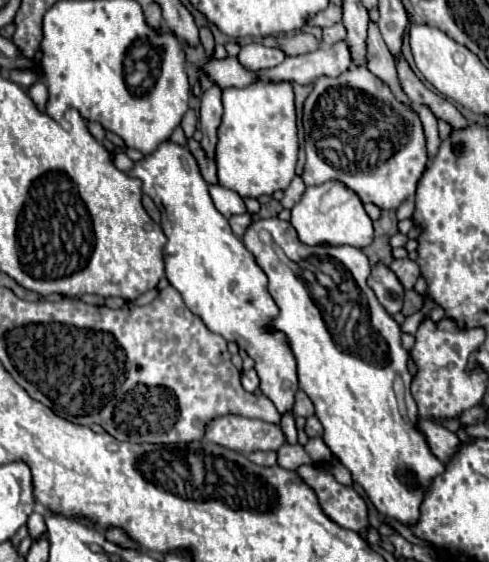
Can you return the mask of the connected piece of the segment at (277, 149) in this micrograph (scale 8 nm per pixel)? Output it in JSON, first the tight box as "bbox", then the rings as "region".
{"bbox":[216,80,298,198],"region":[[[256,80],[248,88],[226,88],[222,104],[224,116],[216,146],[218,184],[234,190],[240,198],[260,198],[262,194],[286,190],[294,178],[298,158],[292,86],[288,82],[266,84]]]}

